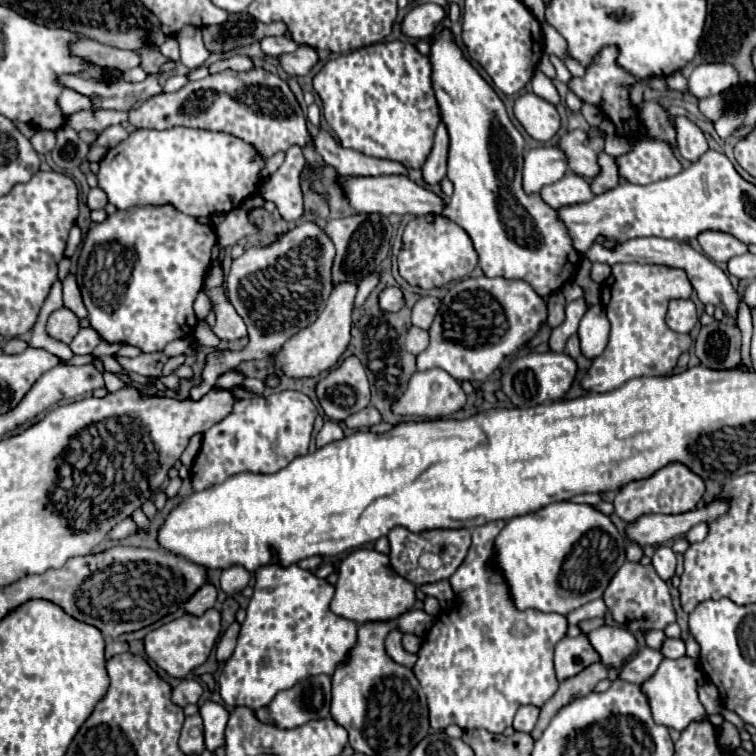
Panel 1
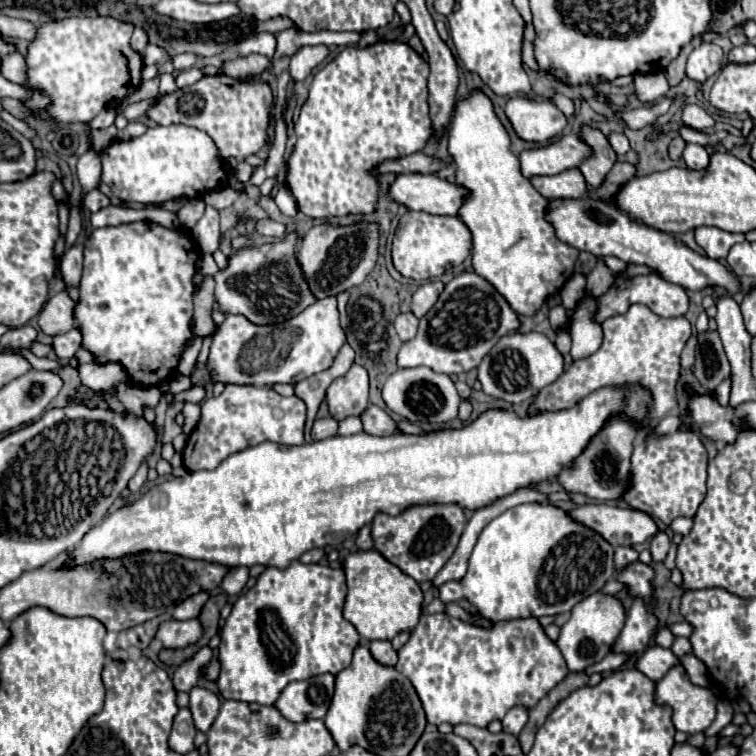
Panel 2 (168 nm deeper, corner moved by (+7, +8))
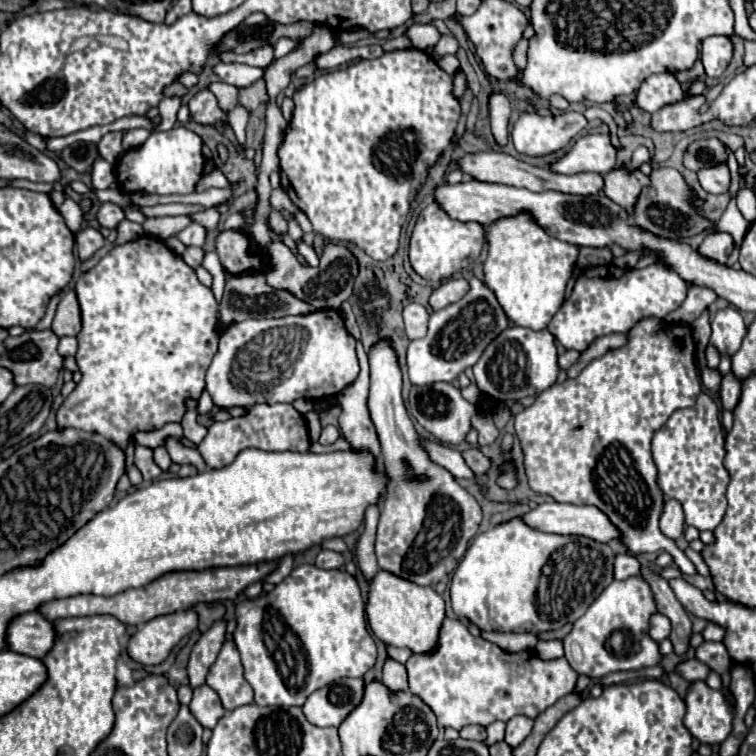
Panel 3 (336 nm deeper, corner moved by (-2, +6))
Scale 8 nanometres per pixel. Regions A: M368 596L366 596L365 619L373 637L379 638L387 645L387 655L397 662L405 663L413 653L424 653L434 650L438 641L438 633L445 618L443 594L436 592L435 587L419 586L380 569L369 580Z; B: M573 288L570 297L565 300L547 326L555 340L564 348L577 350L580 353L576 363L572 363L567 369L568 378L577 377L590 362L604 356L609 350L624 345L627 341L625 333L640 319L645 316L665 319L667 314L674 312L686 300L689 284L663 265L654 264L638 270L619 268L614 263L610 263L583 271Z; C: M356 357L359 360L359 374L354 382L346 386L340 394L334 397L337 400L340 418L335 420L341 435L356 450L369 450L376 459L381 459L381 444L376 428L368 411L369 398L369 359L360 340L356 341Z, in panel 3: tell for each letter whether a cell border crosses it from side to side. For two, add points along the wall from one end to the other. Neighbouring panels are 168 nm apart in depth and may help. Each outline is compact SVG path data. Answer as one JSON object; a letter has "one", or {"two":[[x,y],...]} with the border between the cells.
{"A":{"two":[[387,647],[389,645],[407,646],[413,652]]},"B":{"two":[[624,333],[614,332],[599,335],[579,352]]},"C":"one"}

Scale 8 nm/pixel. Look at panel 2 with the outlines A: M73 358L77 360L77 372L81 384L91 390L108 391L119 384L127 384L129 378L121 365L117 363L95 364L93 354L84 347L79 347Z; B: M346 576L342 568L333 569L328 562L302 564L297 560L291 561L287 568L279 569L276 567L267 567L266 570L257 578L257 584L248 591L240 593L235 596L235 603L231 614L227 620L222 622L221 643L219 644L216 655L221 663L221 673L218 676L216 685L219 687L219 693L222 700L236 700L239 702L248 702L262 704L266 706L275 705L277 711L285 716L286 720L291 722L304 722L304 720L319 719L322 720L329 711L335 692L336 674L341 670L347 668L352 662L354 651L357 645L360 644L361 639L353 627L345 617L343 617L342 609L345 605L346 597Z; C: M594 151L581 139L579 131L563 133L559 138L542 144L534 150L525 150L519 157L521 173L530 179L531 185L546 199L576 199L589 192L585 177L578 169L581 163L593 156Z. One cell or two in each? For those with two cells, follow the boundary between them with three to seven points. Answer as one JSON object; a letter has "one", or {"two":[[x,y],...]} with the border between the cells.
{"A":"one","B":{"two":[[335,675],[325,672],[307,679],[291,681],[280,692],[274,701],[275,704]]},"C":{"two":[[577,169],[573,167],[558,173],[533,175],[529,178]]}}

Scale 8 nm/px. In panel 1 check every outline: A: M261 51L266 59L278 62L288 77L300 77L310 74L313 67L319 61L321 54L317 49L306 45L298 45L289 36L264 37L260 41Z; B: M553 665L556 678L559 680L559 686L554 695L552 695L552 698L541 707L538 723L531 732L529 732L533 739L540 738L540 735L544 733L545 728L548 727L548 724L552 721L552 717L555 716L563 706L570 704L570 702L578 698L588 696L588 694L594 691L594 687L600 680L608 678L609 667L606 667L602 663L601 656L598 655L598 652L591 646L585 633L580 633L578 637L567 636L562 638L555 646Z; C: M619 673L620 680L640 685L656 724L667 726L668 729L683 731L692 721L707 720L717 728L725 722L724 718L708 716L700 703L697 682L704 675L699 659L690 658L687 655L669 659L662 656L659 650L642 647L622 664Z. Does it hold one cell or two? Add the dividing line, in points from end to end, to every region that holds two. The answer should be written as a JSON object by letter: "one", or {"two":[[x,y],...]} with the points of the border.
{"A":{"two":[[299,45],[293,51],[278,55],[274,60]]},"B":{"two":[[600,661],[590,663],[574,675],[559,681]]},"C":{"two":[[665,657],[659,662],[658,667],[653,673],[639,684]]}}

